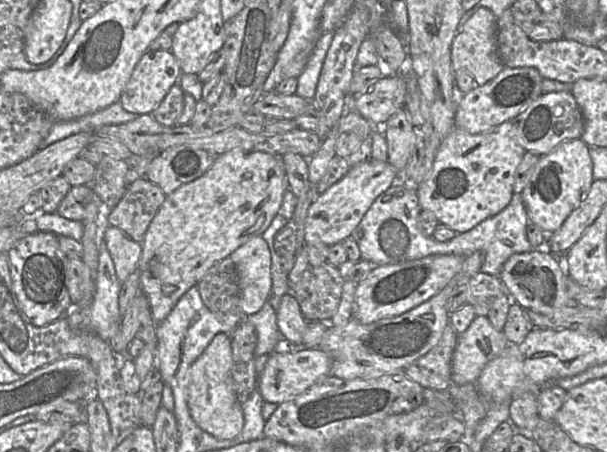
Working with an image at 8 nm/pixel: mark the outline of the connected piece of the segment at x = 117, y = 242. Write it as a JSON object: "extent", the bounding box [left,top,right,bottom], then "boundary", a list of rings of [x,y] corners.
{"extent":[104,225,142,283],"boundary":[[[111,225],[105,231],[104,240],[117,277],[122,283],[131,273],[139,269],[142,245],[132,240],[124,231]]]}

